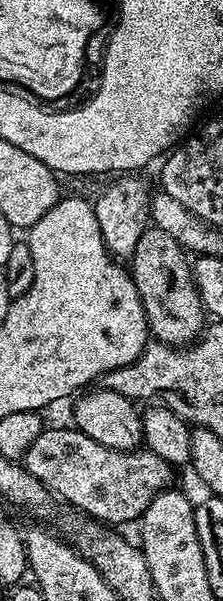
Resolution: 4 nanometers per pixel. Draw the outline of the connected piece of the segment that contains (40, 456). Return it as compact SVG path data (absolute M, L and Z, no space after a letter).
M71 425L55 427L52 431L51 428L44 429L41 437L37 437L37 441L33 441L33 445L29 445L29 453L25 453L21 462L29 473L33 473L33 477L37 477L37 481L41 481L51 488L62 502L64 499L67 505L78 509L90 518L98 519L104 525L134 524L153 501L153 497L157 497L162 491L168 490L172 486L173 468L161 457L157 457L146 449L133 451L109 449L109 445L101 445L97 441L93 441L93 437L81 433Z

